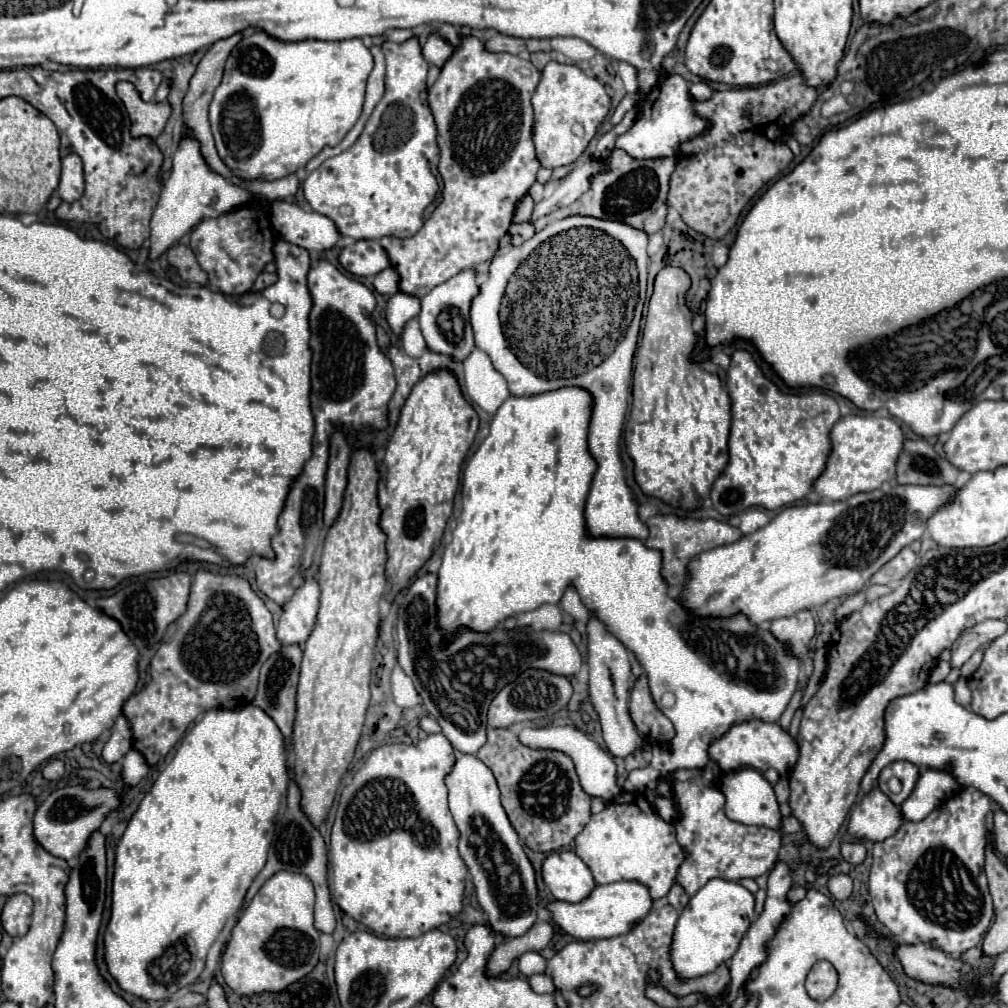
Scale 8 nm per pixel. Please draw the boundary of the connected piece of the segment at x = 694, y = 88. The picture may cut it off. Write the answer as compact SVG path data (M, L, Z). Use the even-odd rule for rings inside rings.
M698 82L690 86L690 94L694 100L708 100L712 96L712 88L706 82Z

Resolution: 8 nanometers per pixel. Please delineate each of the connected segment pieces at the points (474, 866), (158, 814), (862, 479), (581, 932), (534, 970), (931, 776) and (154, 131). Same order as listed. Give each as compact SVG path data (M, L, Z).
M460 754L446 778L446 786L450 790L448 806L460 830L460 856L472 874L478 904L488 914L492 930L504 936L526 934L534 926L540 908L536 872L500 804L494 774L476 756Z
M248 704L238 710L208 710L204 718L184 734L174 760L162 770L158 780L152 784L150 792L140 802L136 814L128 822L126 832L116 848L116 864L114 864L114 880L112 880L112 916L104 934L108 972L118 980L122 990L140 996L144 1000L168 998L178 988L192 984L204 970L208 948L226 926L226 920L230 920L236 914L236 910L240 910L252 880L264 868L266 854L276 830L276 822L284 814L284 802L288 792L288 766L286 766L286 748L282 744L282 738L284 736L276 726L276 722L262 708L254 704Z
M844 416L840 418L832 432L830 444L832 452L826 460L824 472L814 480L812 490L826 500L844 500L858 492L868 492L880 488L882 482L896 476L896 454L904 442L900 426L884 416Z
M624 880L624 882L612 882L606 886L596 886L592 894L578 902L552 902L548 910L554 914L554 922L568 934L572 934L578 940L592 940L592 938L614 938L628 934L640 920L648 916L652 908L652 896L648 892L648 886L634 882L634 880Z
M524 952L520 958L518 958L518 968L524 976L532 976L532 974L540 974L546 970L546 958L538 952Z
M944 770L922 772L912 794L900 806L902 818L910 822L918 822L920 818L926 818L940 802L944 802L944 798L950 798L952 792L956 790L958 790L958 782L952 778L952 774Z
M118 82L116 92L130 114L132 136L156 138L164 130L172 112L168 102L144 102L132 82Z

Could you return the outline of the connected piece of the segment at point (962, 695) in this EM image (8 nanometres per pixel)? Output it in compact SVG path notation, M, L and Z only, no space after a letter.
M958 678L954 682L954 700L962 706L970 704L970 690L968 690L968 684L966 684L966 678Z

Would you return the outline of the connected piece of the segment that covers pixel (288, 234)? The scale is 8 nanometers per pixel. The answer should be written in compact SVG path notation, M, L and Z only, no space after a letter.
M272 202L270 220L278 236L308 252L326 252L342 238L336 224L318 212L304 212L296 204Z

